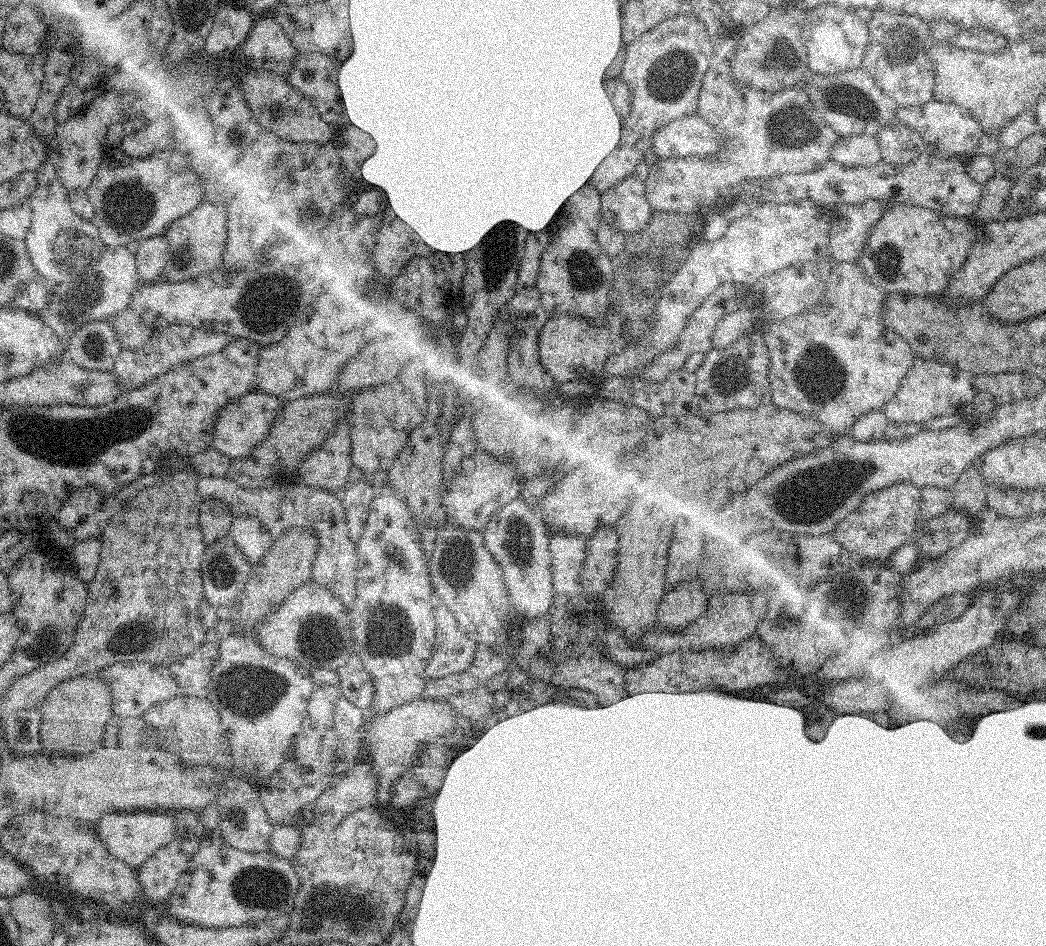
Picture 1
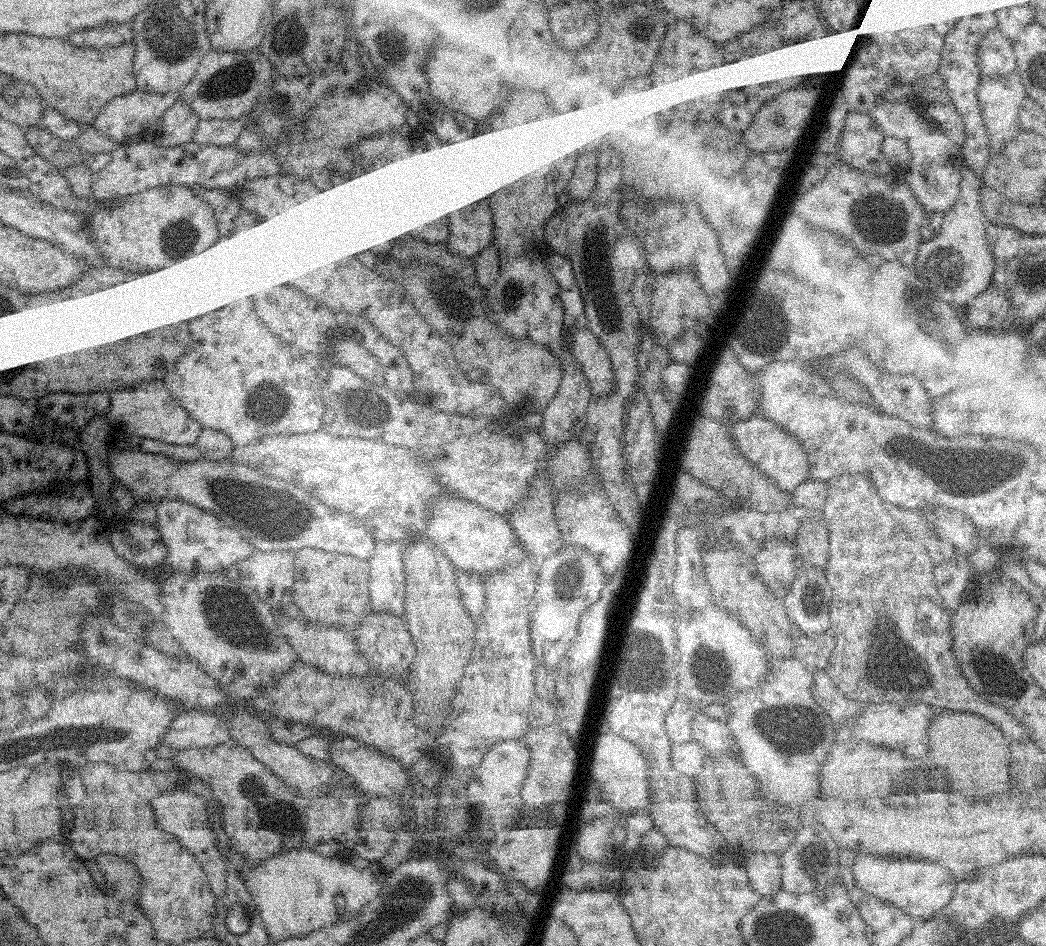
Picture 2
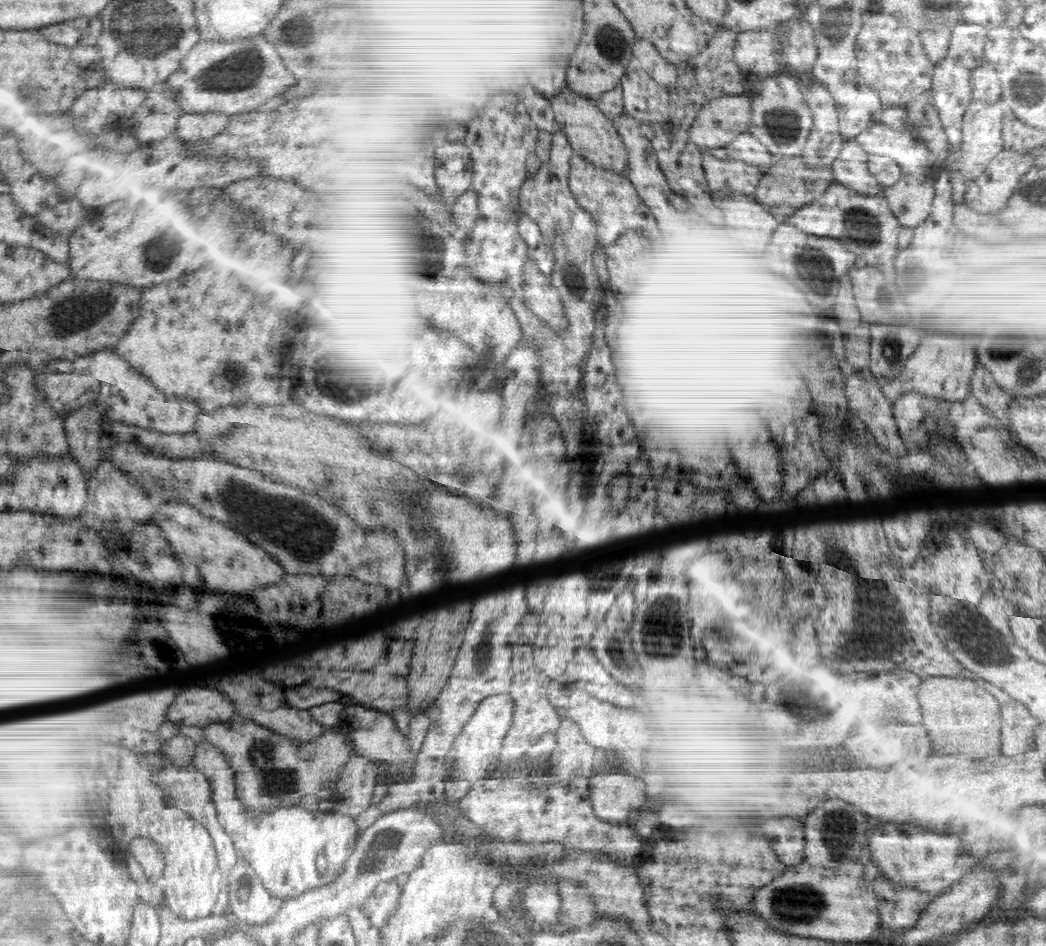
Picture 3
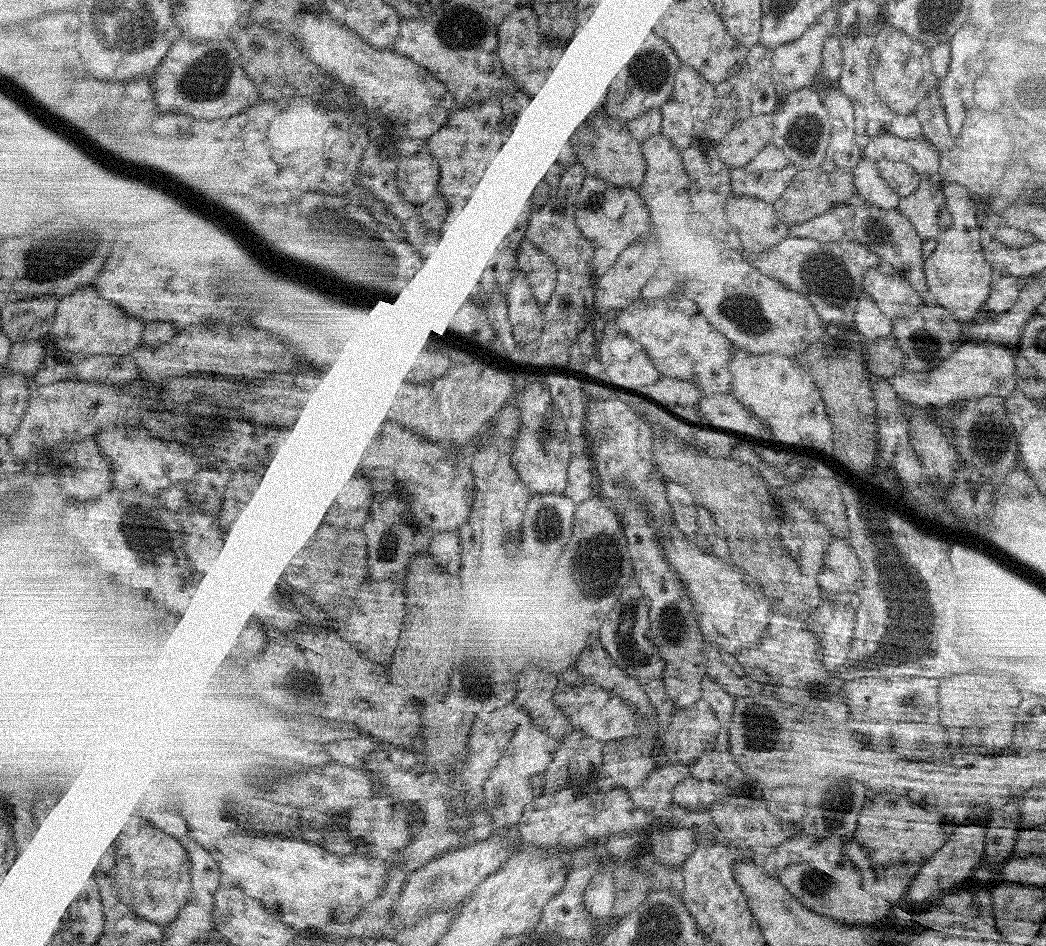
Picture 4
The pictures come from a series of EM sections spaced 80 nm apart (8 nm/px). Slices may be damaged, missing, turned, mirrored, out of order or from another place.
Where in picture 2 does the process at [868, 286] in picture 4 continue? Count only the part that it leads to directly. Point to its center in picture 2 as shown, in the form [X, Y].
[902, 304]

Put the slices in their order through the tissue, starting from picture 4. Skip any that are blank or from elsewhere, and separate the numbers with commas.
4, 3, 2, 1

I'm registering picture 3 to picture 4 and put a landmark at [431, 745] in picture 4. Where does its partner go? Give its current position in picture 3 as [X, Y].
[406, 709]

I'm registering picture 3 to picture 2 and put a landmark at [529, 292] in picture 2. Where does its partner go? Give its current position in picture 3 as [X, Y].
[494, 247]

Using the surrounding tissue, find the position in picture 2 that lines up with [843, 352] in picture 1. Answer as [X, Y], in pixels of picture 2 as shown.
[240, 381]

